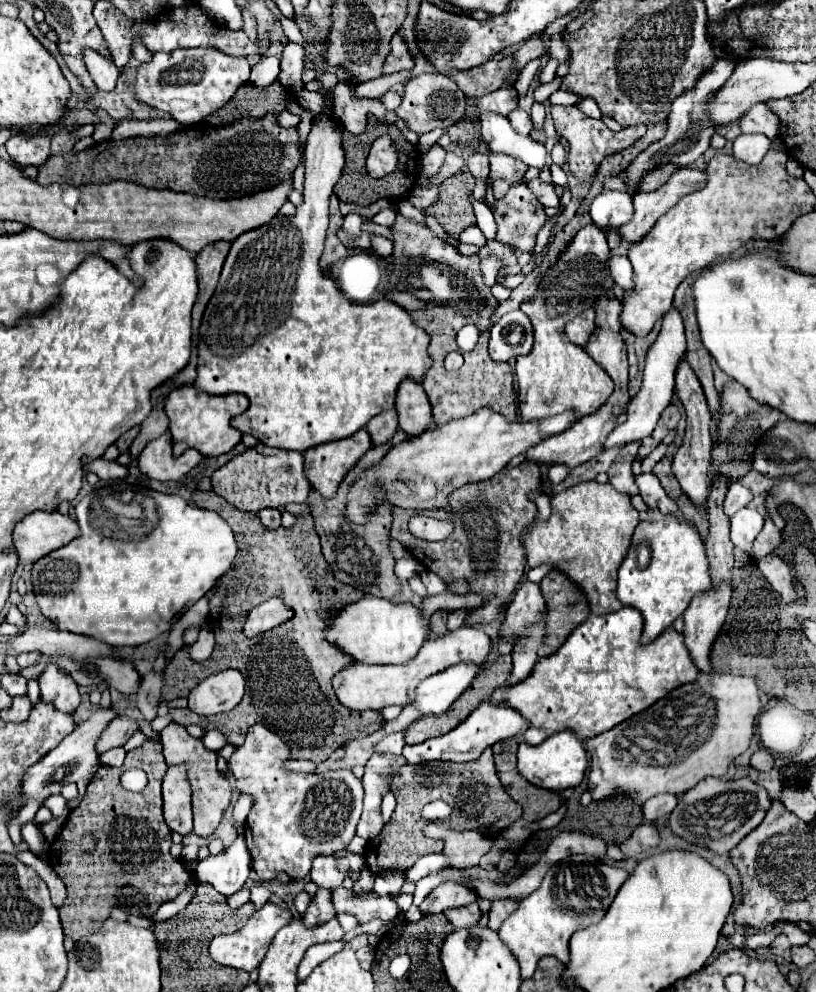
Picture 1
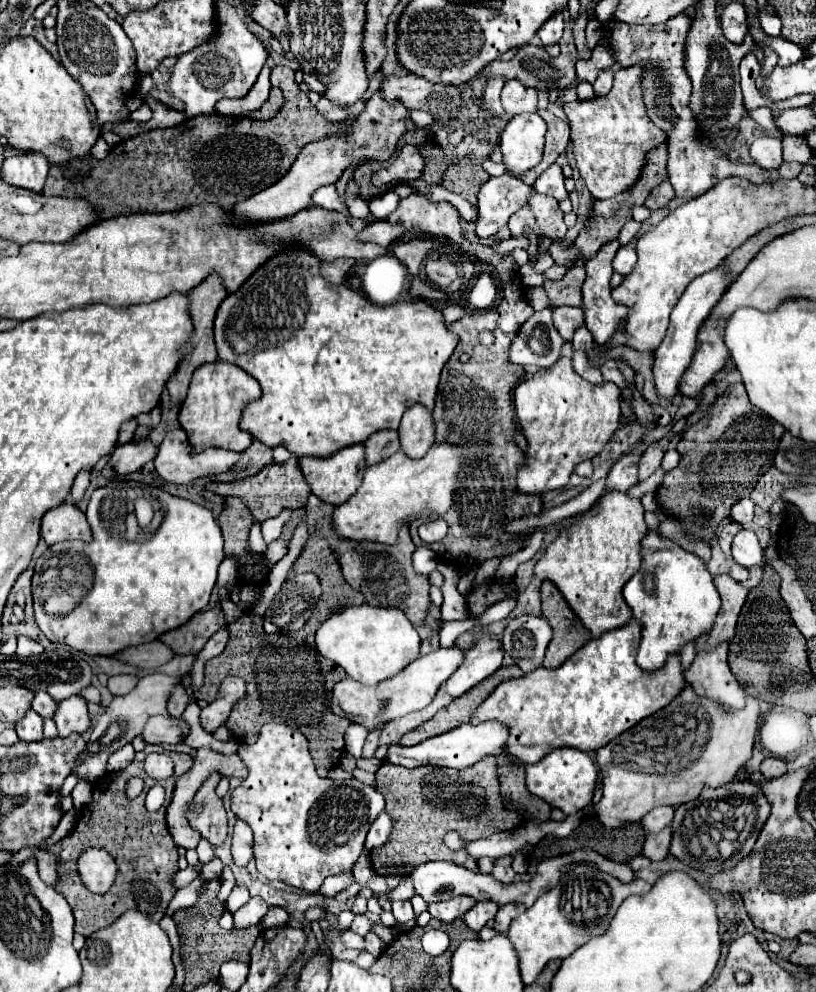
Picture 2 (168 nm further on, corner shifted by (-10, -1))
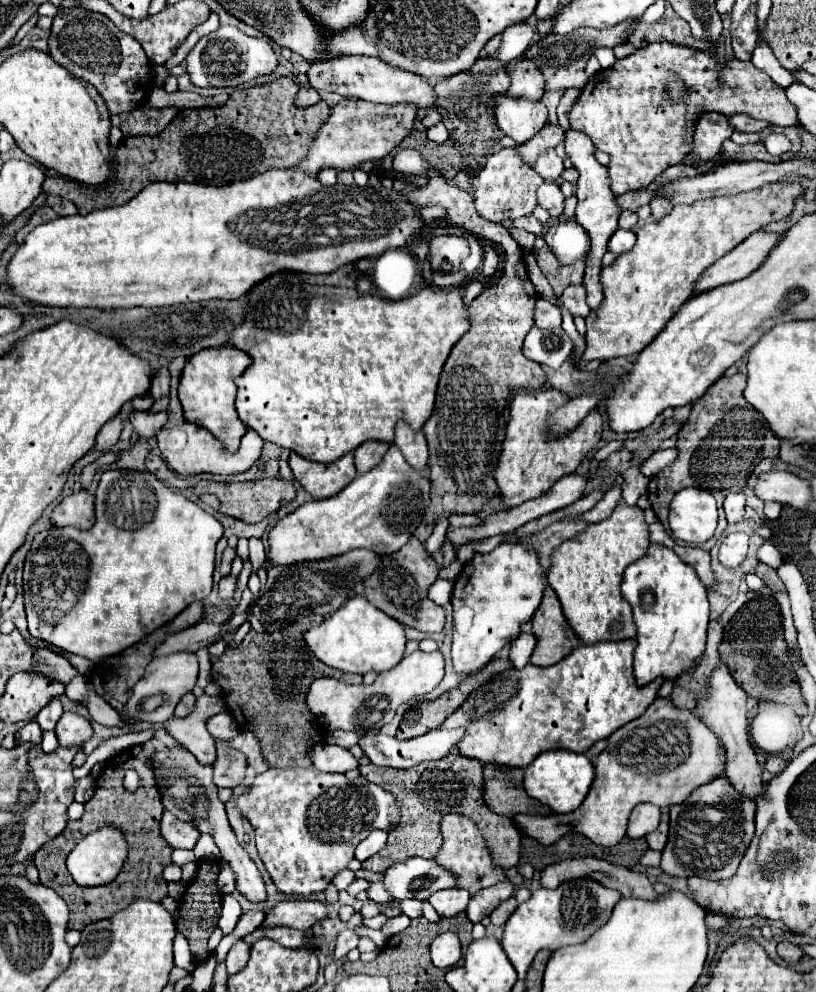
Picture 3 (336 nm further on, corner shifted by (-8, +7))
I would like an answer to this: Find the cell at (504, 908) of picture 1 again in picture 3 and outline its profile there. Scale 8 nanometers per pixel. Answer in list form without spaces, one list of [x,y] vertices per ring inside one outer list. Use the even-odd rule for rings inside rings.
[[[509,897],[505,903],[501,903],[489,917],[491,917],[491,923],[493,925],[505,925],[507,923],[507,919],[509,919],[509,915],[517,909],[517,899],[515,897]]]

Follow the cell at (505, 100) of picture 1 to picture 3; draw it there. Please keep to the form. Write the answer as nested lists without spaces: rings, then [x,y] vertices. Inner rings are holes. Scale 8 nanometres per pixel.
[[[517,59],[509,63],[507,75],[511,79],[509,91],[505,95],[509,97],[521,97],[529,101],[539,101],[543,95],[543,77],[535,63],[529,63],[527,59]]]

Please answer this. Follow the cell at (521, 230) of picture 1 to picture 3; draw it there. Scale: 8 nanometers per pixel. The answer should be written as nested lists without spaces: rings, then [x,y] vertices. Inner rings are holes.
[[[543,183],[537,189],[537,205],[547,209],[551,219],[557,219],[563,213],[563,193],[557,183]]]

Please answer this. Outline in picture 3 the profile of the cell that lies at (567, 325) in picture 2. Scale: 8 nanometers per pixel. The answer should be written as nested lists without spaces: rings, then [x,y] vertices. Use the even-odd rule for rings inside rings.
[[[537,299],[535,307],[535,325],[539,329],[557,329],[561,327],[561,311],[547,299]]]

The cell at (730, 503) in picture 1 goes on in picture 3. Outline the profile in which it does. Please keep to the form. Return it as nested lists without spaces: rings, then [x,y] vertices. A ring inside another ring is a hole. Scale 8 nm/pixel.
[[[733,493],[725,497],[725,513],[727,513],[727,521],[729,523],[739,523],[743,521],[745,515],[745,493]]]

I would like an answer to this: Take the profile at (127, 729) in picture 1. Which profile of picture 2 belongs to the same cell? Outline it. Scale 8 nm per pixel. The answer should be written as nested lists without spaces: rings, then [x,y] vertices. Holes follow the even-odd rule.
[[[157,715],[147,721],[147,727],[143,729],[143,737],[147,743],[177,745],[177,743],[183,743],[187,735],[185,735],[183,727],[173,717]]]

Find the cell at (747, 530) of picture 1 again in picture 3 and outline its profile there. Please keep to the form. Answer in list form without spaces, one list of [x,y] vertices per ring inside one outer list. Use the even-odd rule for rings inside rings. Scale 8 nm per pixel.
[[[741,531],[729,533],[719,547],[719,561],[725,567],[737,567],[747,557],[747,549],[749,549],[747,533],[741,533]]]

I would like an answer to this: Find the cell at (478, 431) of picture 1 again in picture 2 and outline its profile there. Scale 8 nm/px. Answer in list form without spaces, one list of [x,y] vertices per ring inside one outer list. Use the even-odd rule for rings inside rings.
[[[433,445],[423,459],[409,459],[401,451],[365,469],[363,483],[355,495],[343,505],[337,505],[331,515],[331,525],[339,539],[373,541],[395,545],[401,523],[411,523],[429,515],[443,515],[451,507],[457,473],[461,471],[461,451],[457,447]]]

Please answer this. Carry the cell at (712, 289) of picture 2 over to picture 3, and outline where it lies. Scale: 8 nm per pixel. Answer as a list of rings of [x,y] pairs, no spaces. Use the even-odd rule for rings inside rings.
[[[763,231],[749,235],[733,251],[729,251],[725,257],[721,257],[709,269],[703,271],[703,275],[695,283],[691,297],[707,289],[715,289],[719,285],[745,279],[747,275],[751,275],[751,271],[755,271],[765,261],[769,251],[773,249],[773,243],[777,243],[779,239],[781,235],[763,233]]]

